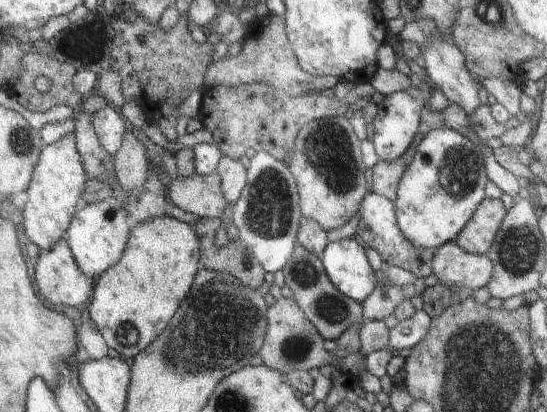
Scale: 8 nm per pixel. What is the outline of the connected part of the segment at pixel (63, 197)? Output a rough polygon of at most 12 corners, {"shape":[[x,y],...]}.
{"shape":[[74,134],[43,145],[23,235],[51,251],[88,180]]}

